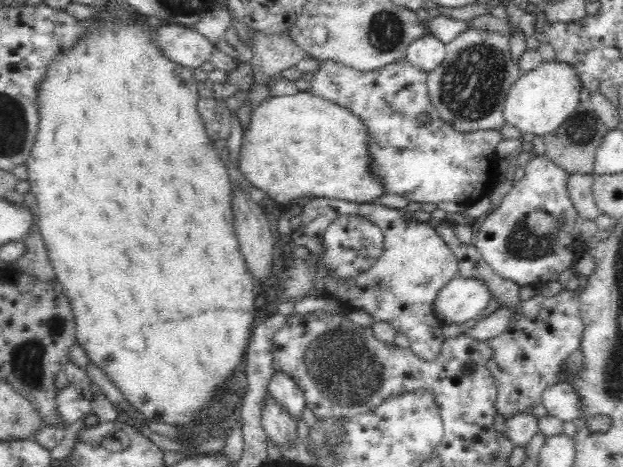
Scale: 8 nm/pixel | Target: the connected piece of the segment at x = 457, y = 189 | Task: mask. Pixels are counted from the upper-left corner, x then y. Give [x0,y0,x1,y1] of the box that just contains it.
[306,58,505,208]

